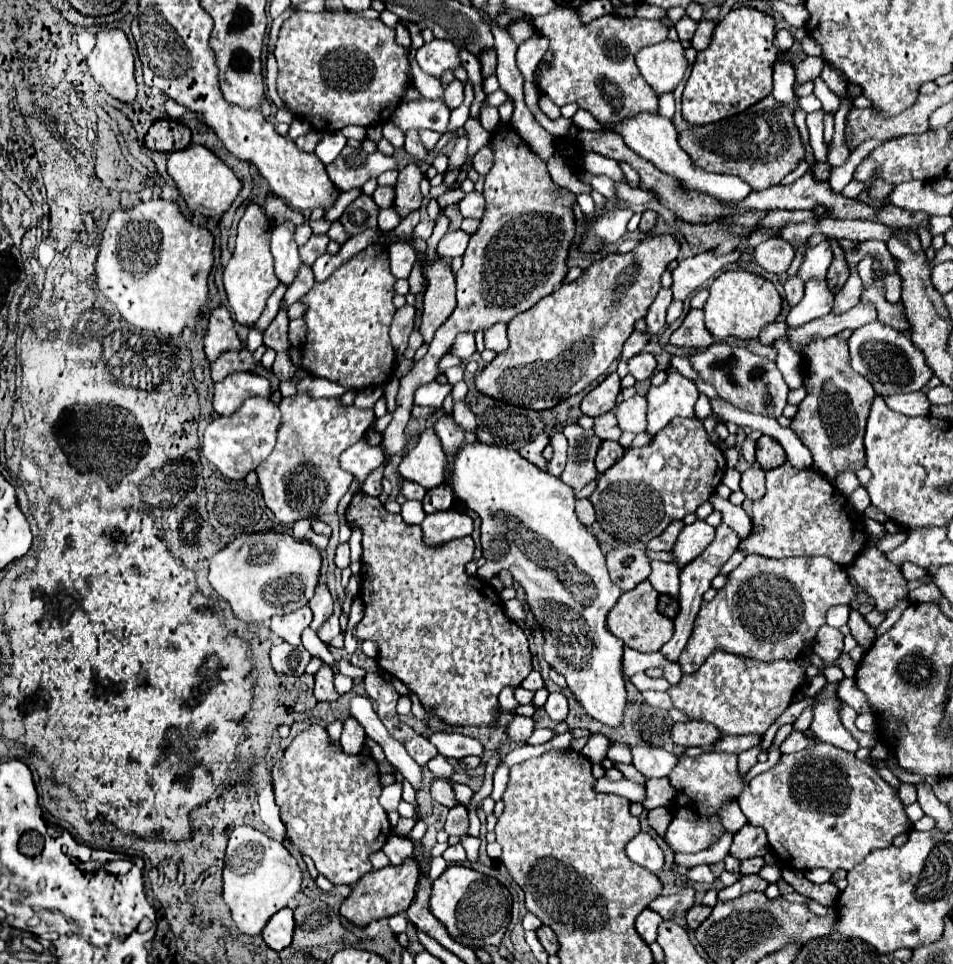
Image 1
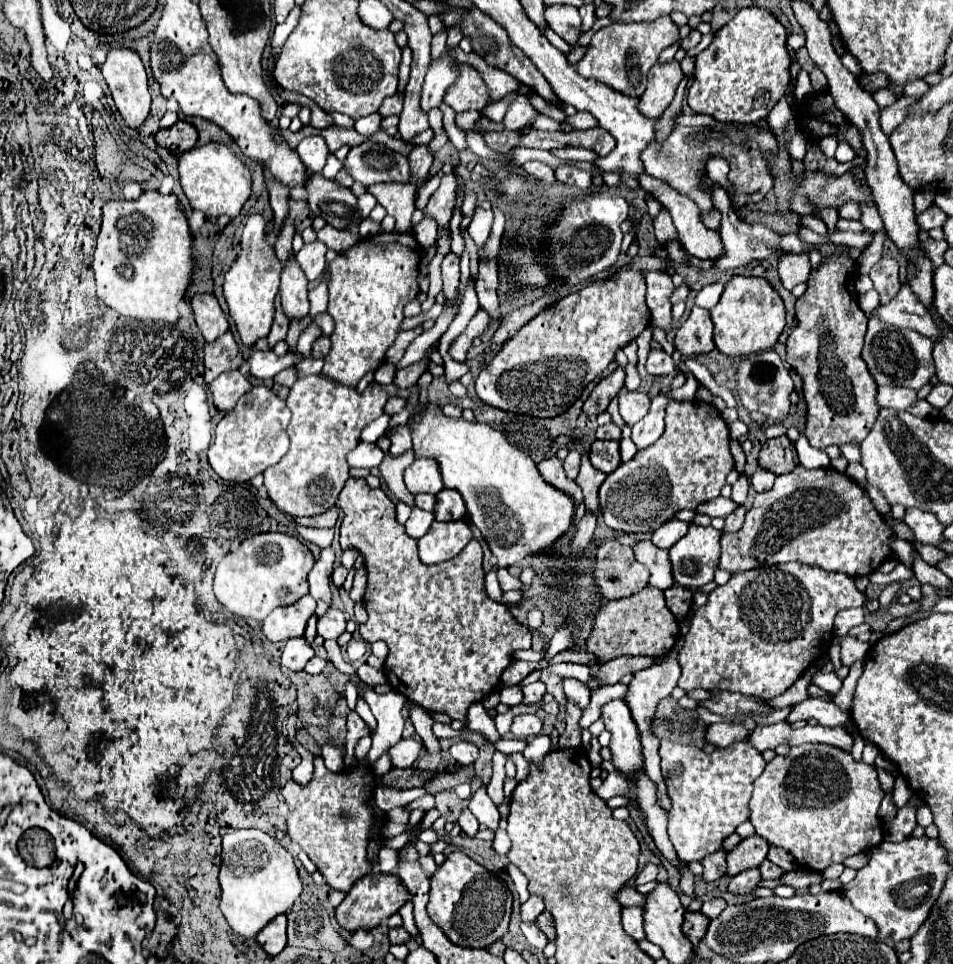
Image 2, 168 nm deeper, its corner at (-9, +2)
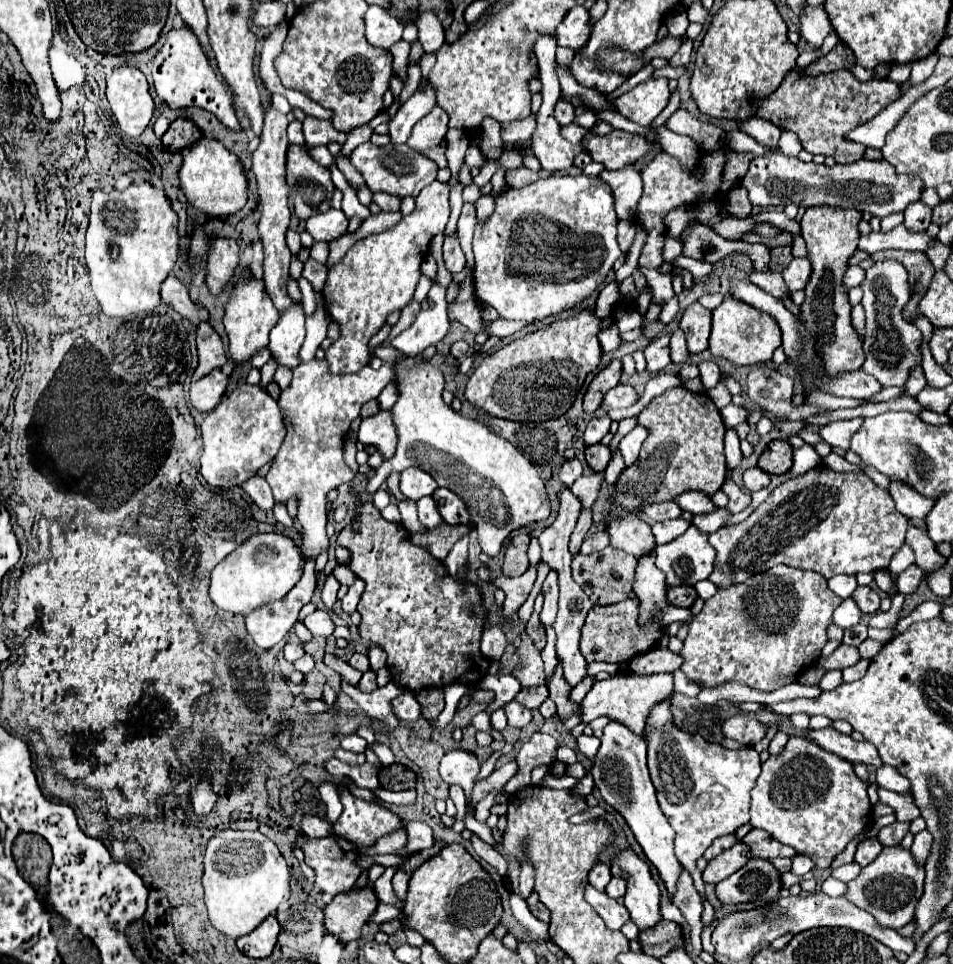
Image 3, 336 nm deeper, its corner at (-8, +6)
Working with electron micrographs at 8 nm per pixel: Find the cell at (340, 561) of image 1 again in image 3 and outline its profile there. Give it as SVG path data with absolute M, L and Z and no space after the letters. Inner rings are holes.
M327 574L327 580L323 584L323 602L327 608L331 608L337 600L337 590L339 590L339 580L333 574Z

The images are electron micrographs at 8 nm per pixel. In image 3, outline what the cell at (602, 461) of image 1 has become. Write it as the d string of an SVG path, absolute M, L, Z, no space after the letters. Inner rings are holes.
M593 444L593 446L585 448L585 458L587 458L587 464L595 472L605 472L605 468L611 460L611 450L605 444Z

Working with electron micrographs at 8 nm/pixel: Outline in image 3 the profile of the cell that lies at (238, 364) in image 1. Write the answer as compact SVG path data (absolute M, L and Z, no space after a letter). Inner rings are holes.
M207 322L199 324L197 328L197 352L199 352L199 366L193 374L193 380L201 380L211 370L225 366L227 362L221 336Z

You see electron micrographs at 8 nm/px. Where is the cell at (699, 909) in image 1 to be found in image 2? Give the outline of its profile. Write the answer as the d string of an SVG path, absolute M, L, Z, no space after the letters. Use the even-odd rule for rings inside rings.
M686 912L684 922L682 922L682 932L690 938L690 942L698 944L704 938L704 934L706 934L708 924L710 924L710 920L704 914L700 914L700 912Z

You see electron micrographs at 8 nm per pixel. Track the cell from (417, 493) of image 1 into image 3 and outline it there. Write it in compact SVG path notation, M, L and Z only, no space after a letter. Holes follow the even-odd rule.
M425 496L421 500L417 500L417 508L419 508L419 522L427 528L427 526L439 526L443 522L443 518L437 512L435 500L431 496Z

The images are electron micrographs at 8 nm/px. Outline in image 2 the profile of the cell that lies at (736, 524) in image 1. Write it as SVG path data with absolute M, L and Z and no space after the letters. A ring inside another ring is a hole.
M718 496L718 498L714 498L714 500L710 500L710 502L702 502L702 506L698 506L698 514L708 514L710 518L714 518L714 516L728 516L730 512L734 512L738 508L738 504L734 504L730 498L722 498L722 496Z

